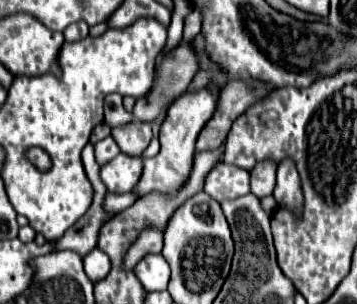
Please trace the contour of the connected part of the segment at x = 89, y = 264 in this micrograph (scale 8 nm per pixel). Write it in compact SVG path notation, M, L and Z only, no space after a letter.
M93 249L85 259L85 273L89 275L89 279L95 283L99 279L105 279L107 273L111 271L111 261L109 257L101 251L101 249Z

